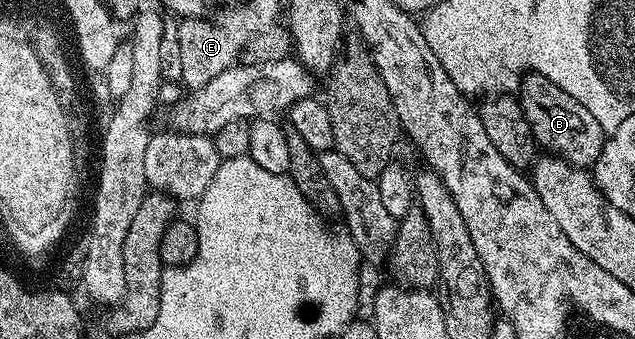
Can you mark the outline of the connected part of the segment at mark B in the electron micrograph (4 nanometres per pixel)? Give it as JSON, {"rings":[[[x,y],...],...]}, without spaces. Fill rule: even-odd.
{"rings":[[[536,71],[523,76],[517,98],[525,113],[525,121],[529,121],[531,135],[544,152],[556,155],[575,167],[594,168],[597,157],[601,157],[601,149],[607,144],[607,135],[601,129],[597,117],[593,117],[585,105],[569,97],[561,85],[553,85],[549,77],[541,77],[541,73]]]}

